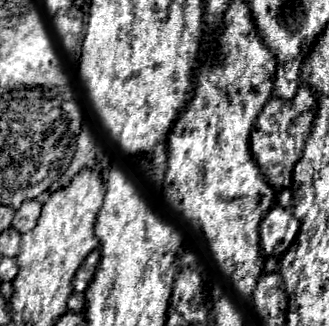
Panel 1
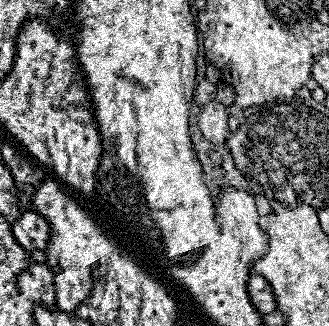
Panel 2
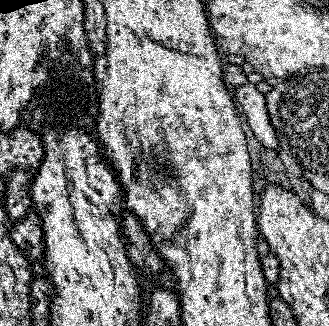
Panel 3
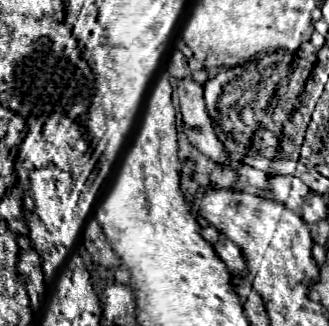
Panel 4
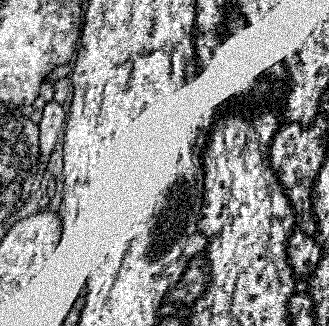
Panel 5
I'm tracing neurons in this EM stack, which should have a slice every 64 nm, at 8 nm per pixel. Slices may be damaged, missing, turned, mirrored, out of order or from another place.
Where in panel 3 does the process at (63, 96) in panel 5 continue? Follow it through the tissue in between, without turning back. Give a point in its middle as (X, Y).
(234, 73)

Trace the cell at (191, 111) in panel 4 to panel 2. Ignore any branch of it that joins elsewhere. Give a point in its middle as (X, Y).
(212, 119)

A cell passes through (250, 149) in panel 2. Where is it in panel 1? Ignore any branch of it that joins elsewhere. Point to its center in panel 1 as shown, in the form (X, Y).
(14, 145)

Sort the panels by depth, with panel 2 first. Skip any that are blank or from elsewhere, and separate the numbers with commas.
2, 1, 5, 3, 4

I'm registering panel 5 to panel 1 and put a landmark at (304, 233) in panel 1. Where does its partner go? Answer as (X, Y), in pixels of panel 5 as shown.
(326, 262)

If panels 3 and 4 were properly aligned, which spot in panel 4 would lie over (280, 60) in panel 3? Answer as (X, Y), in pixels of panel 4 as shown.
(225, 45)

